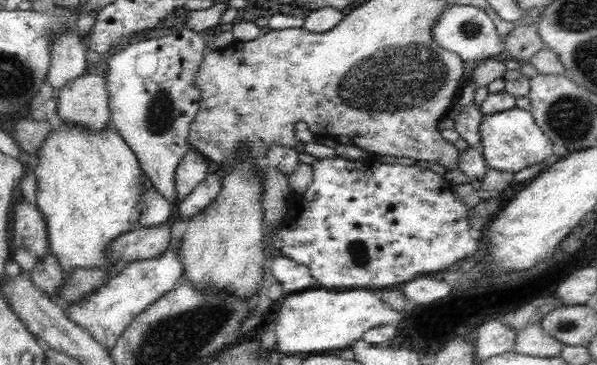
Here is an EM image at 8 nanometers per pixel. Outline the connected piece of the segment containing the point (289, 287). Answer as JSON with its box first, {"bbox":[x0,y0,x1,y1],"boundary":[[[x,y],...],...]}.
{"bbox":[270,256,313,295],"boundary":[[[279,256],[270,261],[270,266],[271,274],[280,282],[286,295],[312,287],[313,277],[304,265],[288,257]]]}

